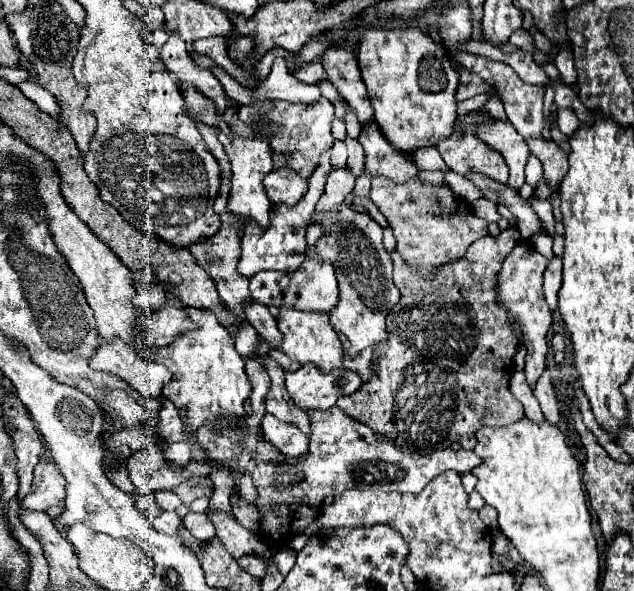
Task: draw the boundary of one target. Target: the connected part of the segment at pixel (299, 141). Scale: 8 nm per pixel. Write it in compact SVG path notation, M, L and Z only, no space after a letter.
M320 98L318 102L312 102L312 104L294 104L294 102L286 102L286 100L276 100L276 102L260 102L260 104L238 108L238 116L244 124L256 122L262 114L266 118L270 118L272 122L280 122L284 126L284 130L278 132L276 138L272 138L272 150L278 154L284 154L286 148L290 152L300 150L308 160L318 164L318 156L334 144L334 138L330 132L330 124L334 120L334 104L326 98Z

